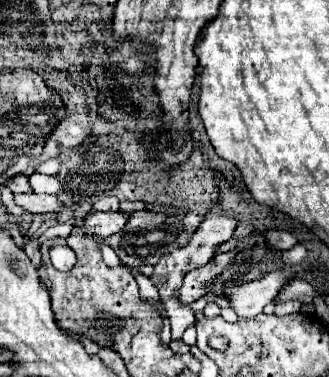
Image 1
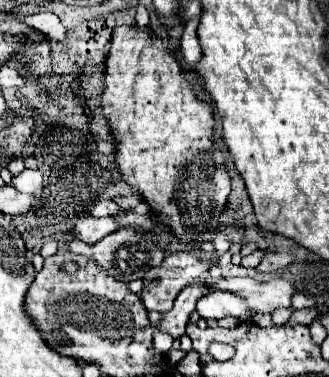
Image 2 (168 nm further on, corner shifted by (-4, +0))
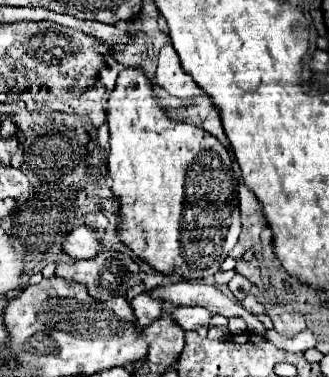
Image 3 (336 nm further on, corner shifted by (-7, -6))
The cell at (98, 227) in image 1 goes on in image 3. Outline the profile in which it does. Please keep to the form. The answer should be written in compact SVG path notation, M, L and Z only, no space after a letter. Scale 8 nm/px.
M79 226L75 228L63 242L63 250L75 258L75 260L83 260L83 258L93 258L103 250L101 240L97 238L97 232L87 228L87 226Z

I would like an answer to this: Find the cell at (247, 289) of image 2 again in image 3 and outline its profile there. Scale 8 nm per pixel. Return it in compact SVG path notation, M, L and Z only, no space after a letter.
M175 282L161 284L155 290L159 298L167 298L173 306L207 306L215 314L229 318L243 318L247 322L247 330L253 334L263 334L263 324L259 316L247 312L243 304L235 296L223 294L215 284L209 282Z

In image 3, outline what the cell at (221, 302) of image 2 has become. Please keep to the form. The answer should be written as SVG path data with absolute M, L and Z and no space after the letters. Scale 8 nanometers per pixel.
M183 306L183 308L177 308L171 316L177 320L177 324L183 330L199 330L203 326L211 328L213 312L203 306Z

